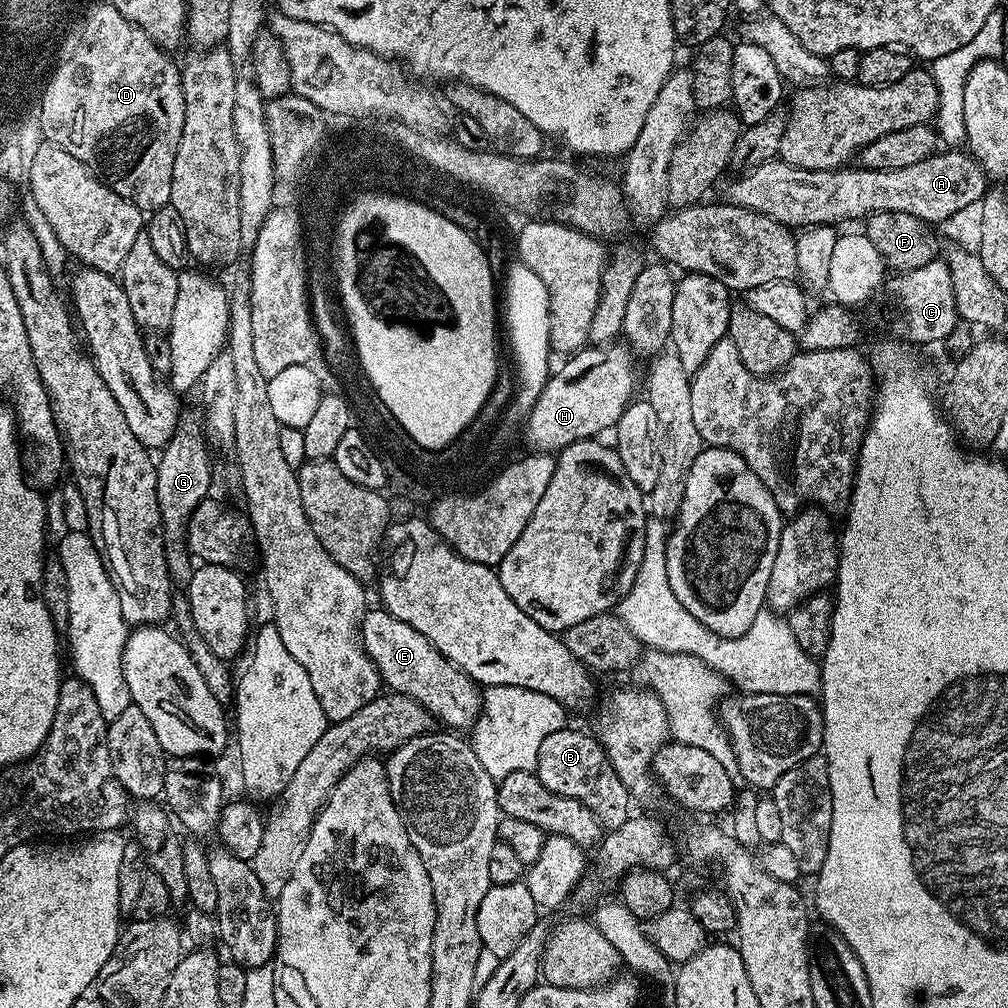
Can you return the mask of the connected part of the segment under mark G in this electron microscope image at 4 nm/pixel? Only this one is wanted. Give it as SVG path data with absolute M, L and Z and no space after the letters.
M181 419L170 442L164 445L156 460L156 493L160 517L164 523L164 539L167 541L164 545L166 562L168 573L176 582L187 581L194 571L194 560L185 543L188 519L203 500L209 499L211 492L208 491L212 488L212 464L208 461L205 433L201 421L196 420Z

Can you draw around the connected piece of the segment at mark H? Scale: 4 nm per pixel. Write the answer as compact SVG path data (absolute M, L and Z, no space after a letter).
M616 342L611 346L588 346L583 350L571 353L560 369L558 367L549 375L545 388L534 403L526 423L528 440L535 451L540 454L556 454L560 449L570 446L579 440L590 440L599 437L599 432L615 429L629 404L633 403L632 391L636 388L636 368L634 357L623 343Z

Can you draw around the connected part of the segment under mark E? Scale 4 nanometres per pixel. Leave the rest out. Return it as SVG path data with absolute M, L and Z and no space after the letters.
M377 606L376 609L373 607L371 610L365 611L364 620L360 623L360 636L364 639L364 648L368 651L368 656L371 658L375 664L377 670L380 671L380 679L393 693L398 695L404 695L410 697L410 699L416 700L421 704L431 715L440 723L440 720L444 724L449 724L449 729L460 730L456 728L464 728L464 730L471 729L472 725L476 723L476 719L480 717L480 705L482 703L482 692L478 687L475 680L471 680L468 675L462 671L461 668L456 667L456 665L450 663L447 658L437 650L429 640L426 639L422 634L418 634L418 630L414 630L414 626L410 626L406 622L402 622L402 618L394 618L394 614L390 614L387 608L383 606Z

